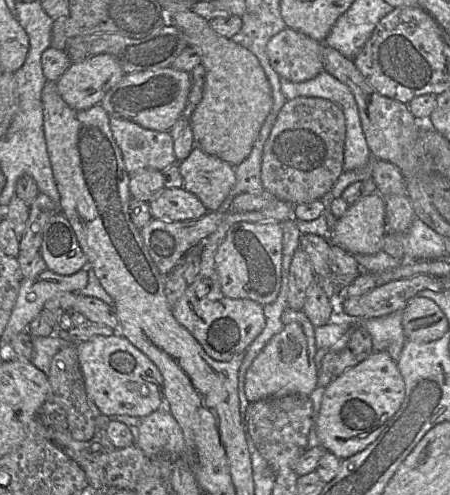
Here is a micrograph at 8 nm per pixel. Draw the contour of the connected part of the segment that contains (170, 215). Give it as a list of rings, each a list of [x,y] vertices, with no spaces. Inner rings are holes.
[[[164,188],[149,202],[152,218],[161,221],[189,221],[208,211],[191,192],[181,188]]]

